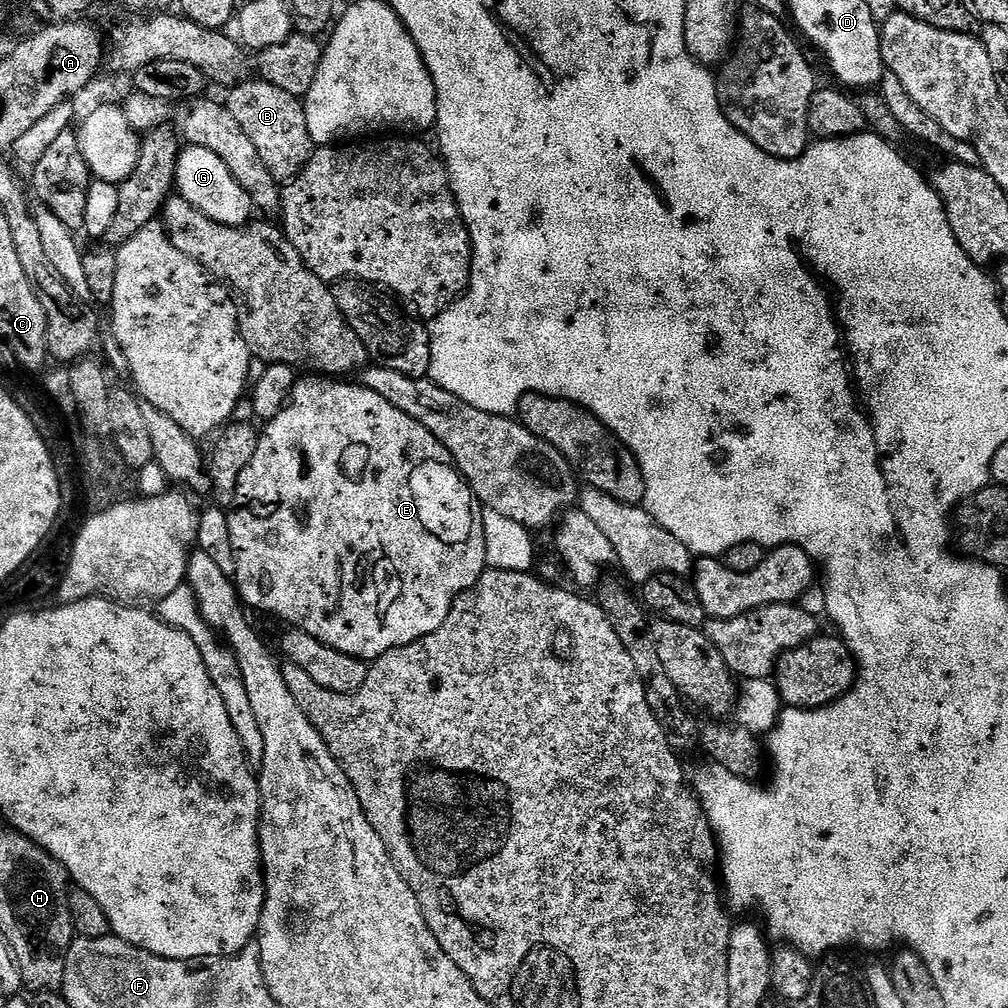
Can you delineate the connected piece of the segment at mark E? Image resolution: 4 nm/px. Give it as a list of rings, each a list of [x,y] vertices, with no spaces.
[[[308,374],[297,379],[287,404],[273,420],[263,425],[258,450],[254,450],[250,466],[242,470],[231,509],[233,512],[228,516],[228,540],[236,551],[236,590],[249,609],[269,612],[285,620],[285,625],[301,628],[306,634],[318,638],[318,642],[334,650],[342,650],[342,654],[371,662],[390,650],[418,642],[426,638],[426,634],[434,634],[434,630],[444,625],[454,601],[474,587],[480,575],[486,571],[486,534],[484,514],[472,487],[460,475],[455,464],[438,460],[438,456],[448,453],[442,442],[438,442],[438,438],[430,438],[430,430],[422,430],[422,422],[386,402],[382,394],[376,394],[359,382],[348,383],[352,382],[323,374]]]

